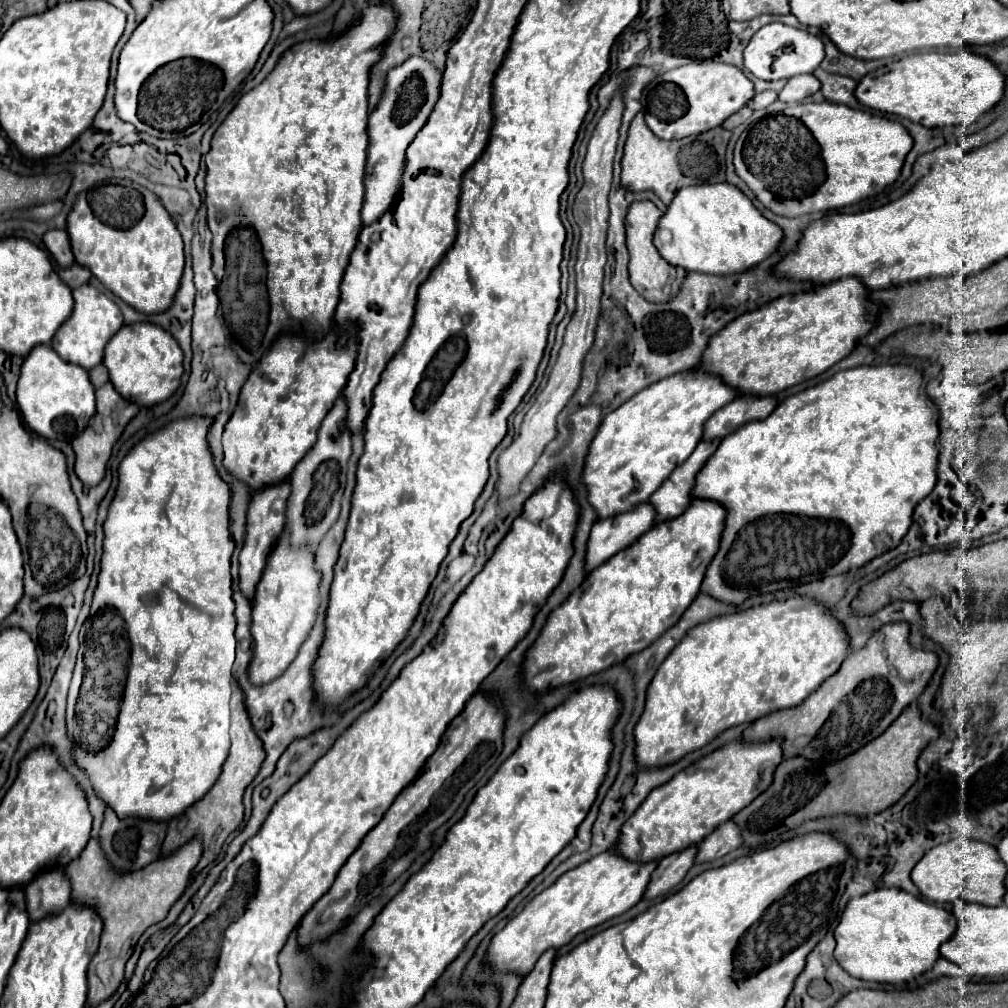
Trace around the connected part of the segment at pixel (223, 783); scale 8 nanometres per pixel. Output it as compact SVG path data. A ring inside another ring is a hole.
M235 677L231 681L231 687L233 687L233 697L231 697L231 731L229 731L231 733L231 751L229 751L229 757L225 761L225 767L221 767L221 775L219 775L217 783L209 789L209 793L205 793L205 797L201 797L201 801L193 803L181 815L177 815L177 817L173 817L169 821L167 837L165 837L163 847L161 847L161 855L167 855L167 853L175 851L179 845L187 843L191 837L201 835L203 841L205 841L205 851L203 851L203 857L201 857L195 873L215 861L215 857L219 855L221 845L225 843L225 839L243 821L243 803L241 803L243 791L255 779L255 775L259 773L259 767L261 767L261 763L265 759L263 743L257 737L257 733L253 731L249 713L245 709L245 697L243 697L243 691L241 691L241 687L239 687Z

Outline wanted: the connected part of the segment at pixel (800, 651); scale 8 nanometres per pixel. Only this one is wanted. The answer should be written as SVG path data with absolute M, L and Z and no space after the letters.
M795 597L795 599L787 599L781 603L769 603L769 605L759 605L741 613L733 613L733 615L725 615L725 617L717 617L715 621L707 621L701 623L697 627L693 627L685 639L673 649L673 653L669 653L669 657L661 663L661 667L657 669L657 673L653 675L653 681L649 683L647 689L647 699L645 699L645 711L641 713L635 729L633 729L633 737L635 737L635 761L637 765L645 767L645 769L653 769L653 765L671 765L673 761L679 761L681 757L685 757L687 753L693 753L701 747L705 747L709 741L713 741L717 735L721 735L725 729L743 725L743 723L753 723L773 711L781 711L781 709L791 709L801 705L827 677L831 677L841 663L845 661L845 657L849 655L849 639L841 627L841 623L831 617L829 609L819 605L817 601L811 601L807 597Z

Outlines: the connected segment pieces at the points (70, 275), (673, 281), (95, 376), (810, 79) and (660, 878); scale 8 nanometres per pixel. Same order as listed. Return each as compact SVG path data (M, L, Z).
M73 263L71 267L59 269L59 277L61 277L61 281L63 281L67 287L77 289L79 285L83 285L83 283L87 283L87 281L89 281L91 273L89 273L89 269L87 269L87 267Z
M635 201L629 207L625 217L625 243L629 249L629 279L631 279L631 285L647 301L653 301L653 303L665 303L675 293L679 293L681 281L685 277L685 271L669 265L653 245L653 233L657 229L659 217L661 217L661 211L651 201Z
M97 365L97 369L91 369L89 375L91 375L91 383L93 383L95 387L101 387L101 385L105 385L105 383L109 381L107 367L105 367L105 365Z
M797 75L797 77L791 77L787 81L787 85L781 89L779 93L779 99L785 101L785 103L799 103L803 101L805 97L813 95L815 91L821 89L821 83L817 81L817 77L813 75Z
M689 847L689 849L683 849L679 853L673 853L673 855L667 855L665 859L661 859L657 869L651 875L651 881L645 889L643 899L655 899L655 897L665 895L669 889L673 889L685 877L689 867L693 865L695 853L697 853L697 847Z

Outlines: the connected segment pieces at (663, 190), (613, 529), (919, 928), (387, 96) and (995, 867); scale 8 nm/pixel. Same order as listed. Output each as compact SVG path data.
M639 111L635 115L635 119L631 121L629 127L629 135L625 141L625 155L621 159L621 185L629 191L645 191L651 189L655 191L655 195L669 205L671 199L675 197L675 193L685 187L685 185L693 185L695 177L685 177L677 159L677 151L681 149L679 141L663 141L657 139L649 127L645 125L643 119L643 111Z
M645 503L637 505L637 509L629 513L621 513L605 521L595 521L587 541L585 573L591 573L591 569L597 569L621 549L633 545L637 537L641 537L653 527L653 519L655 509L649 503Z
M879 887L861 897L853 897L835 929L835 959L857 979L877 983L907 983L917 975L929 971L937 957L939 945L949 941L955 933L955 915L915 895L895 889Z
M409 57L409 61L393 67L387 73L387 83L385 83L385 93L381 95L381 101L377 103L377 109L373 109L369 113L369 149L367 149L367 167L365 167L365 201L363 201L363 209L361 209L361 219L363 225L371 225L373 221L377 221L393 203L395 195L401 189L401 177L403 177L403 167L405 167L405 151L409 147L409 143L413 141L413 137L417 135L417 131L427 123L429 113L433 111L437 99L439 99L439 85L441 85L441 77L443 71L433 67L433 61L425 61L423 57Z
M957 837L929 849L929 853L925 853L925 857L911 871L911 879L921 891L921 895L935 903L955 901L963 897L971 903L999 905L1005 895L1003 877L1005 877L1005 865L999 859L997 849L967 837Z

